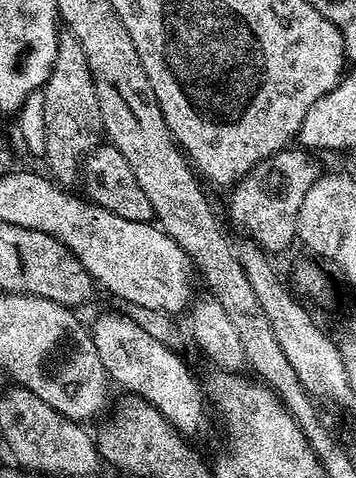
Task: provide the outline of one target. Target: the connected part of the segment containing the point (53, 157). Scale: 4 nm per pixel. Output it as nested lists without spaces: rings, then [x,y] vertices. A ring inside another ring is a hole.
[[[67,29],[60,32],[58,53],[54,57],[54,69],[50,69],[50,77],[44,82],[42,90],[46,97],[46,149],[43,158],[48,159],[50,166],[56,167],[55,178],[61,184],[68,185],[75,175],[77,178],[89,154],[101,146],[104,122],[98,109],[98,93],[94,89],[90,65],[86,65],[86,53],[82,53],[82,45],[78,43],[78,37],[72,35],[72,32]]]

